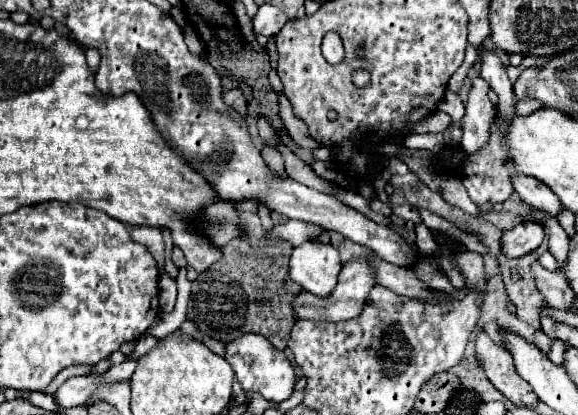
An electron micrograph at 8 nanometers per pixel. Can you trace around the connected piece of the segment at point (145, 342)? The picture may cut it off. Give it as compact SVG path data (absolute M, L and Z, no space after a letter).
M149 334L143 335L137 342L135 350L129 354L128 358L140 359L143 355L149 353L157 344L160 339L154 338Z

